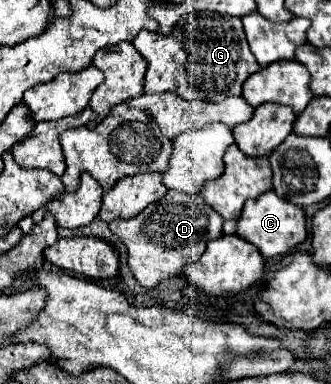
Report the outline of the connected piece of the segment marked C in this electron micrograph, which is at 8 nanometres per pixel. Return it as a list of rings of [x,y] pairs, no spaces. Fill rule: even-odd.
[[[268,191],[260,195],[260,199],[250,199],[244,205],[244,211],[236,225],[236,235],[244,237],[248,243],[252,243],[262,257],[276,257],[282,253],[288,253],[290,249],[298,247],[306,239],[306,215],[304,209],[292,207],[286,199],[280,199],[274,191]]]

